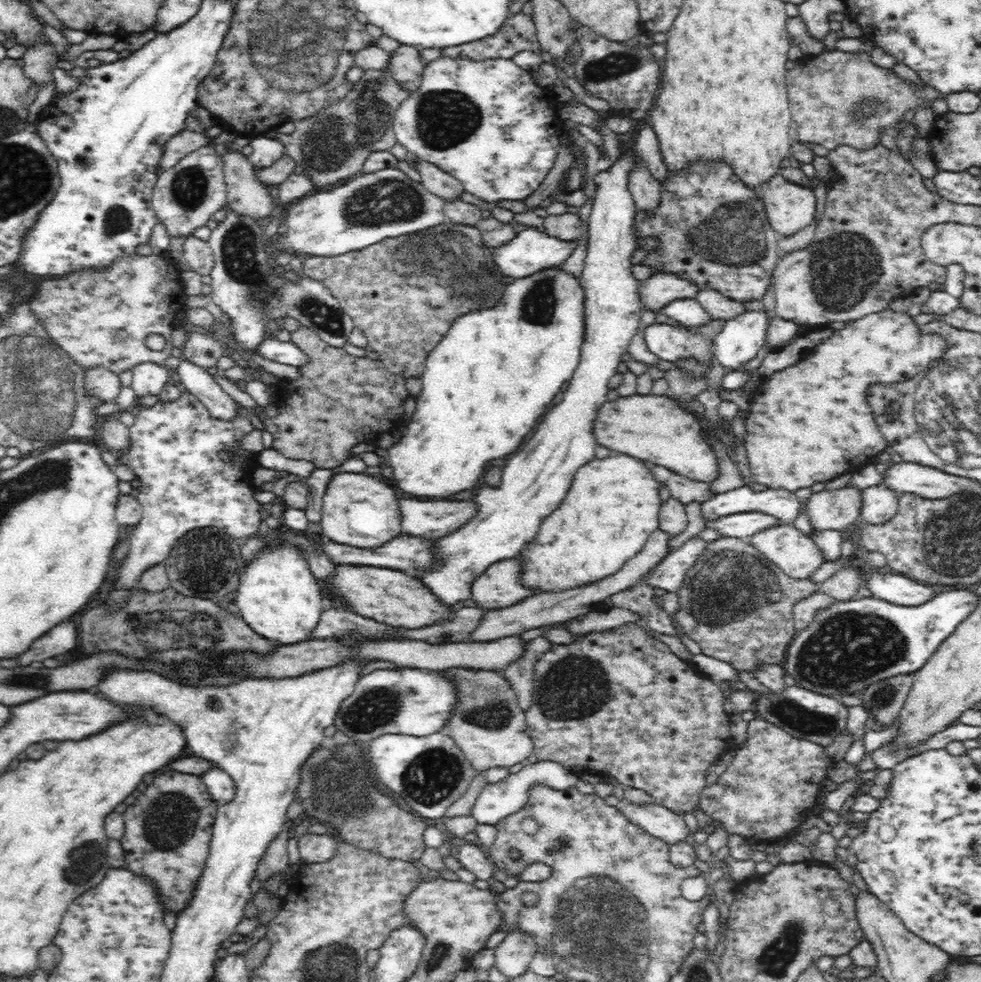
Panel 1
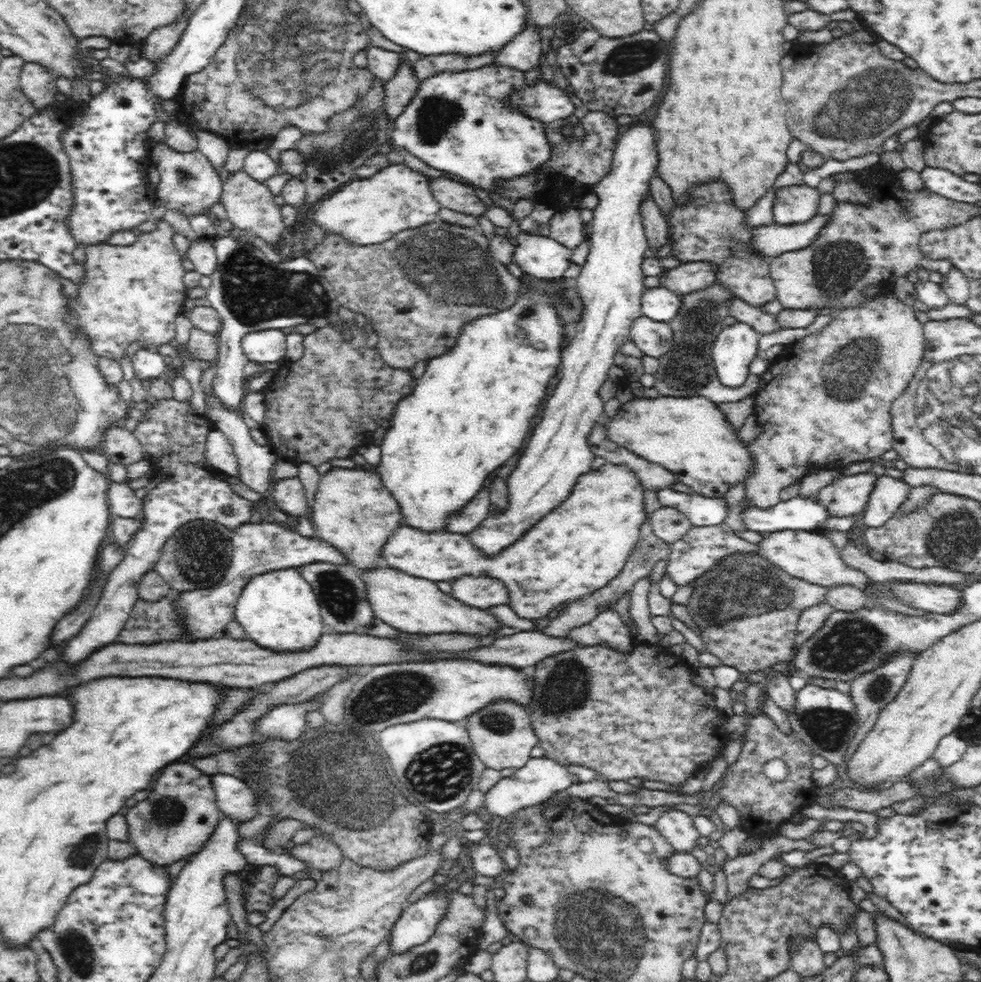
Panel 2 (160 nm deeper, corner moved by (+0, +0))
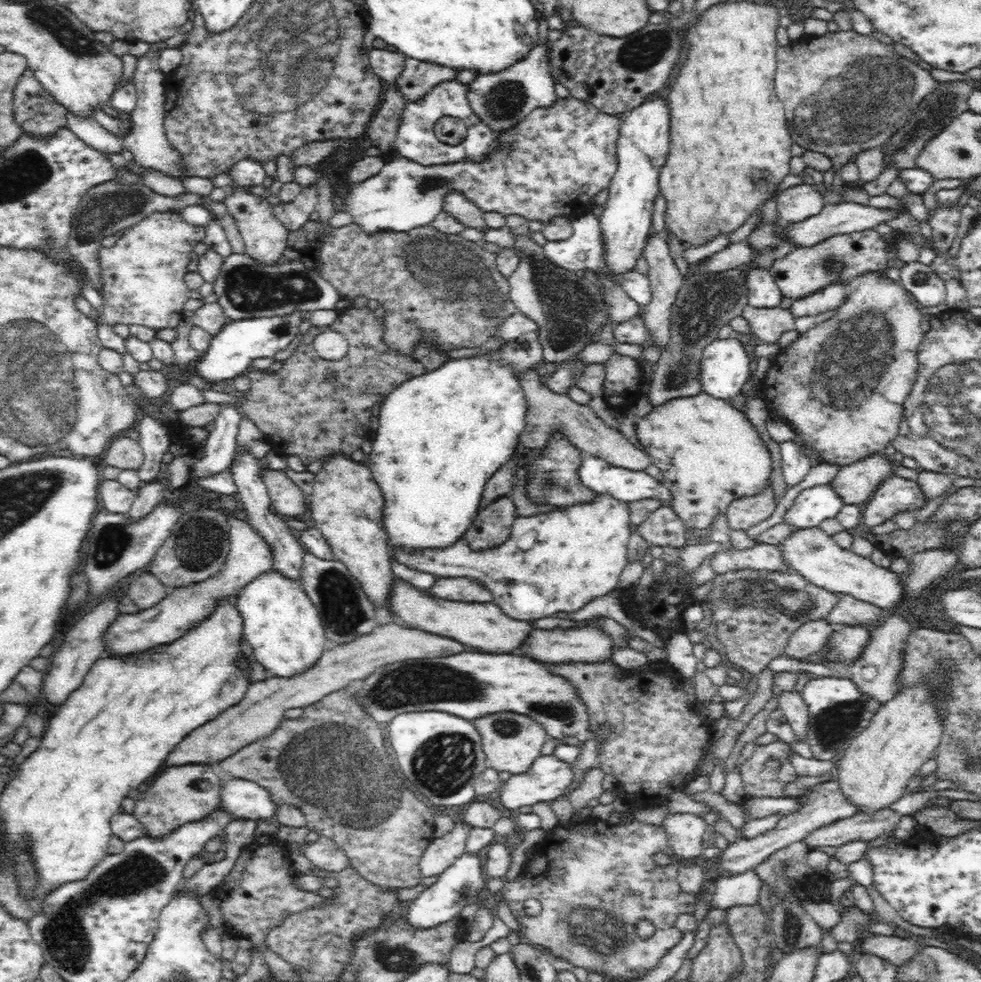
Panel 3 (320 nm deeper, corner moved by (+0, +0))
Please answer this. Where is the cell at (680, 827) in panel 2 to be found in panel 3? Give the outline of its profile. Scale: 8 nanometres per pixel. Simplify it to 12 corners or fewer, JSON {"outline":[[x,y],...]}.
{"outline":[[669,813],[662,825],[675,858],[702,858],[702,817]]}

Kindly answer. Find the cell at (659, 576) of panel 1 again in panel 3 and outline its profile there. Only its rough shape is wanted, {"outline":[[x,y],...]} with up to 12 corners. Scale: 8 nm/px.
{"outline":[[757,542],[711,560],[715,574],[731,570],[792,572],[778,545]]}

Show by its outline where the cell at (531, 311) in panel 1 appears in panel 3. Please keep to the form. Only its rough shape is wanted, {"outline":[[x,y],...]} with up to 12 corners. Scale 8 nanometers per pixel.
{"outline":[[539,326],[384,399],[388,549],[465,536],[515,453]]}

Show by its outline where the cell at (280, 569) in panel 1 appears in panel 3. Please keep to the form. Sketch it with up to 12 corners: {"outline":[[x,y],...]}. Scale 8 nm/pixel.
{"outline":[[295,580],[238,592],[244,639],[269,676],[312,670],[327,639]]}

